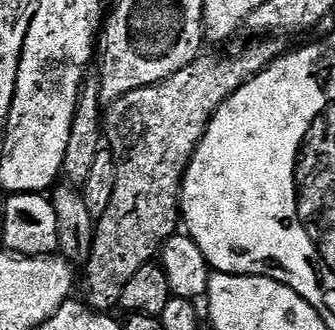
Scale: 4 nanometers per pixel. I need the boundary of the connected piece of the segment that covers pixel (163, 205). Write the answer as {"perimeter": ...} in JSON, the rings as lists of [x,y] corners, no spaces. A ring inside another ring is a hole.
{"perimeter":[[[254,38],[247,48],[235,56],[223,60],[209,60],[206,54],[192,61],[184,70],[172,74],[172,78],[159,84],[144,86],[124,94],[104,112],[104,140],[116,162],[116,190],[108,210],[96,221],[94,245],[91,256],[86,260],[86,296],[84,300],[95,313],[106,314],[122,303],[124,286],[140,270],[140,266],[151,263],[159,255],[164,243],[180,228],[180,197],[182,179],[196,151],[210,126],[210,120],[217,116],[218,108],[236,90],[240,90],[253,76],[260,75],[287,51],[288,45],[282,38]]]}

